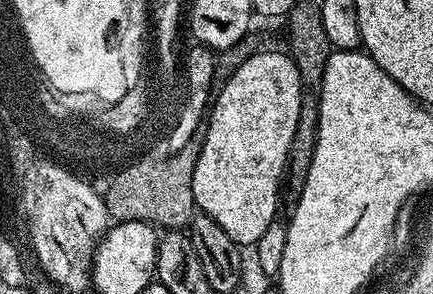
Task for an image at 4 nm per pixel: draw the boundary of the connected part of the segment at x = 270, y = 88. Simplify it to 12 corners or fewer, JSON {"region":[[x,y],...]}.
{"region":[[259,50],[213,97],[197,211],[253,246],[280,212],[295,57]]}

